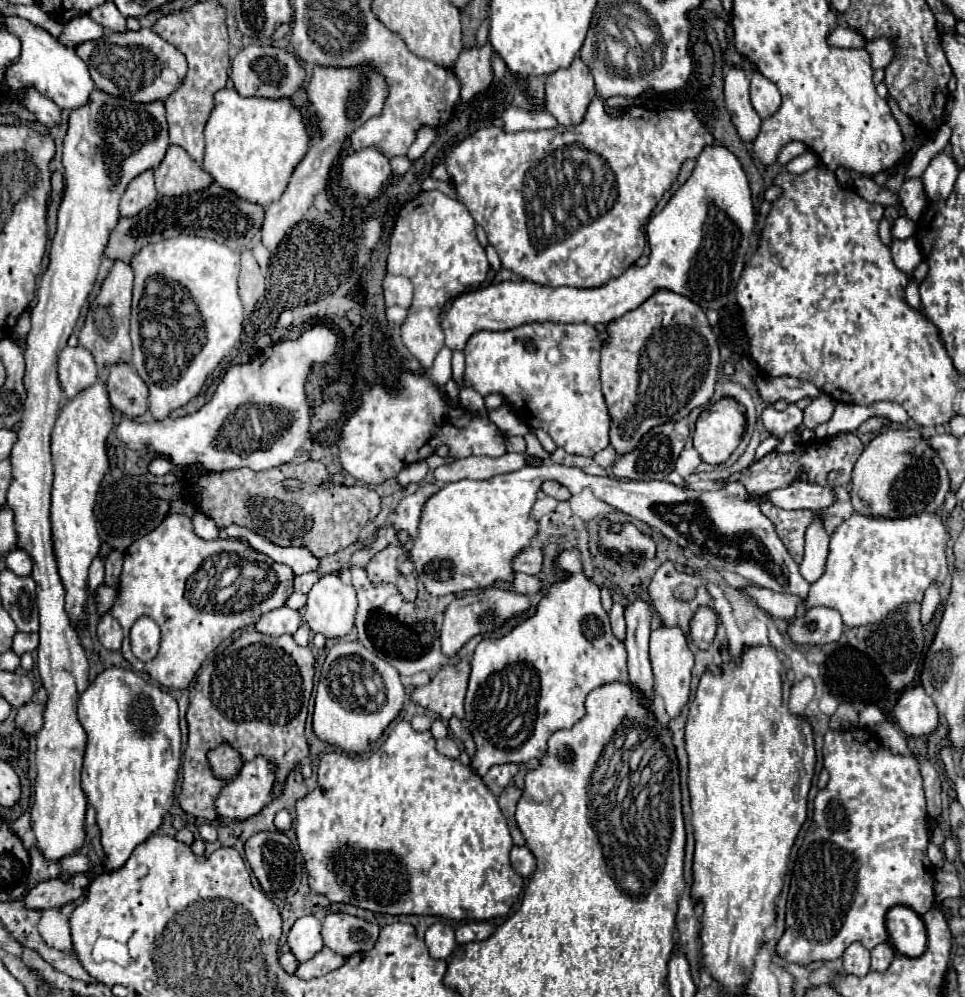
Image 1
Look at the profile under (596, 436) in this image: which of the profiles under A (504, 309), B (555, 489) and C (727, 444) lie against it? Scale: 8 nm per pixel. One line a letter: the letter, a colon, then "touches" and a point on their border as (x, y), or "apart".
A: touches (526, 323)
B: apart
C: apart

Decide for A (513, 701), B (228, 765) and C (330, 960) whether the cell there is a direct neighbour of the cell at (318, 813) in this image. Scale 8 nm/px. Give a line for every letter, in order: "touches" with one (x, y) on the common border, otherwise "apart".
A: touches (475, 771)
B: apart
C: apart

